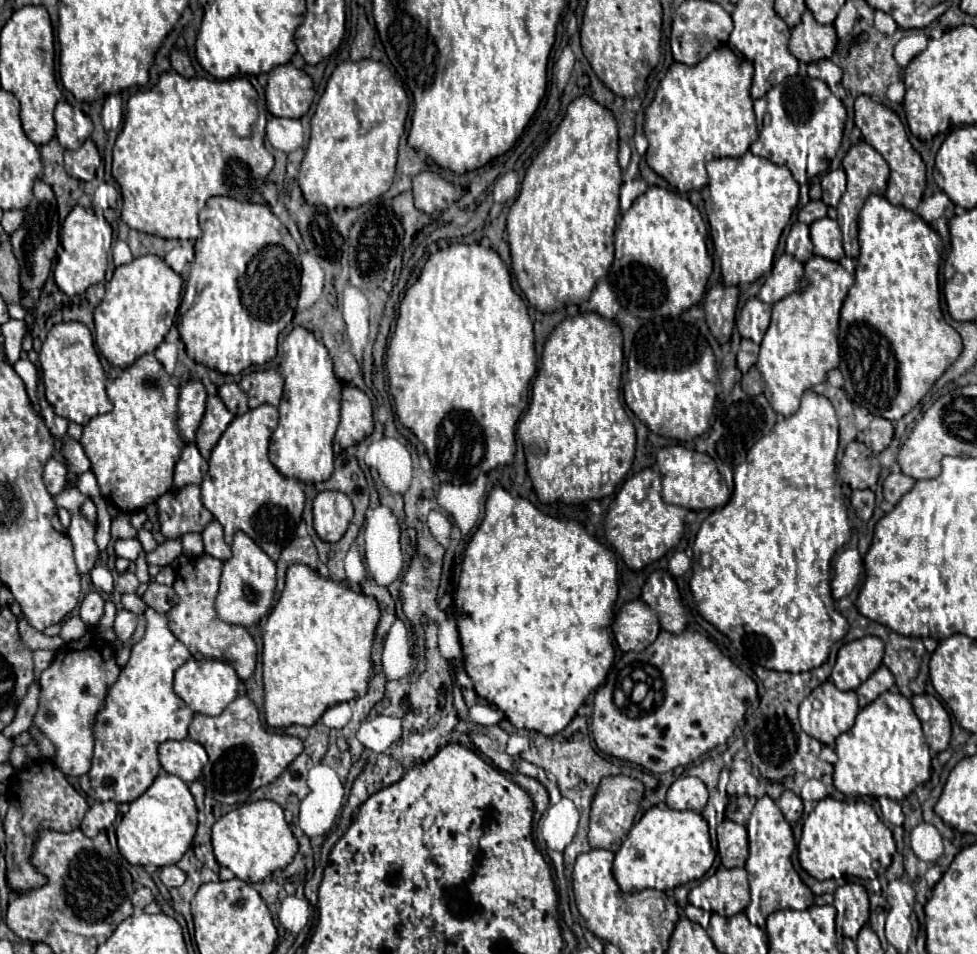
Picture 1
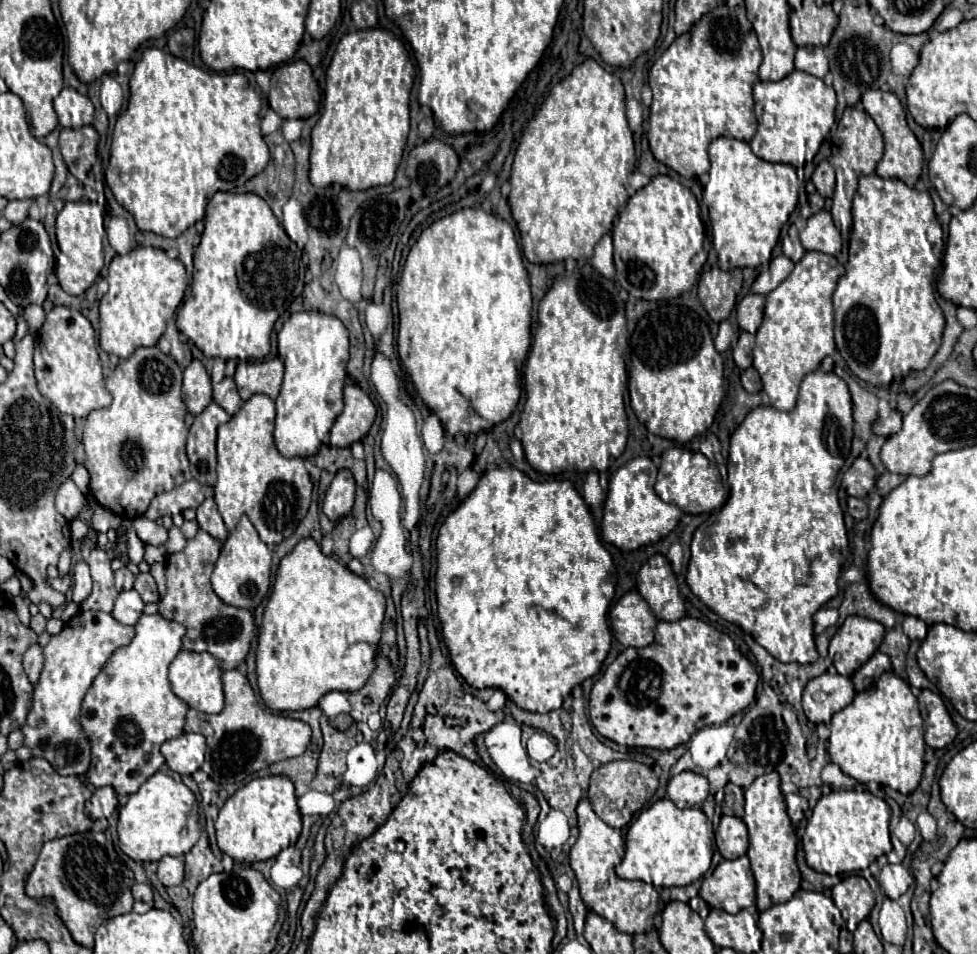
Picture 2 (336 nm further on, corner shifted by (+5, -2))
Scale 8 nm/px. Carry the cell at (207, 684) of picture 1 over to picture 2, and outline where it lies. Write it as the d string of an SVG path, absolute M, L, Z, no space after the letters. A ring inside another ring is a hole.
M181 651L175 661L169 665L169 681L171 689L177 697L181 697L189 707L201 713L219 713L223 709L223 685L221 685L221 669L217 659L211 653L187 653Z

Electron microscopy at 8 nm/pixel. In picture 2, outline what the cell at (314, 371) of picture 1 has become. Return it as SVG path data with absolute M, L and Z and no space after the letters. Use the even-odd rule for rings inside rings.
M319 311L293 313L289 321L277 335L279 339L279 359L285 363L285 377L281 393L275 399L277 419L275 419L275 445L283 457L313 457L319 447L328 443L329 431L343 411L343 383L345 383L345 365L349 361L349 333L345 325L331 315Z

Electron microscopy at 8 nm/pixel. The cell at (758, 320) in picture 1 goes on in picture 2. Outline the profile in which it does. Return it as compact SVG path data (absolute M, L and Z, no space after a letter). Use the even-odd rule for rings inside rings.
M749 293L741 299L737 305L737 323L743 331L755 335L761 321L763 321L763 307L765 307L765 297Z

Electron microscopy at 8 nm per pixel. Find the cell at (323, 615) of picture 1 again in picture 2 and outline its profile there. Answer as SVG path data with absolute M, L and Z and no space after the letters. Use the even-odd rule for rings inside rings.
M303 539L279 563L273 593L267 601L257 645L257 683L271 711L311 709L329 691L359 691L375 667L381 639L385 597L367 579L351 573L339 561L325 557L313 539Z

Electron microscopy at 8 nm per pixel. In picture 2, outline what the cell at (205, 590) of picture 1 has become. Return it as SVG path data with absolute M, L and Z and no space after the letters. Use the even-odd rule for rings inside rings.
M199 529L197 535L187 541L187 547L183 551L167 557L167 569L165 569L167 593L159 601L159 613L165 619L185 625L185 629L187 629L187 633L183 637L185 651L195 651L195 653L207 651L217 659L217 665L223 671L229 671L229 669L237 669L245 661L245 655L249 651L249 645L251 645L251 639L255 633L255 623L253 623L251 611L245 611L245 609L235 611L235 607L225 605L213 593L209 577L211 577L213 565L219 557L219 551L221 551L221 543L215 541L209 533Z

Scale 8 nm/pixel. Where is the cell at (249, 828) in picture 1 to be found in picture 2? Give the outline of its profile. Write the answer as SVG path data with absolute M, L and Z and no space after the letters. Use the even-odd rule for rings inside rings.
M287 777L253 779L227 799L219 811L215 829L219 849L241 865L253 865L277 857L283 849L293 845L301 833L301 813L295 787Z

